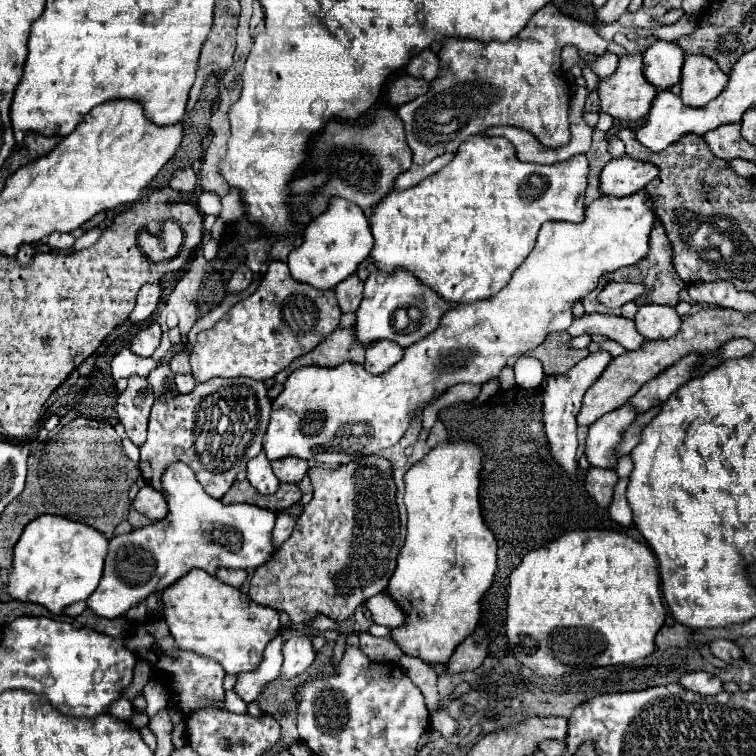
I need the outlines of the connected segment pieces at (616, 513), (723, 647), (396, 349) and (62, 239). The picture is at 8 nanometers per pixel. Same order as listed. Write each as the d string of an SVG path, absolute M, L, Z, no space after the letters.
M620 479L620 483L614 489L614 497L608 507L608 513L612 521L616 521L618 525L634 527L634 513L632 513L630 503L626 501L626 485L628 485L628 479Z
M728 639L710 641L710 651L722 661L734 661L736 657L742 657L740 647L734 641L728 641Z
M382 339L382 341L374 341L372 345L366 347L366 367L370 373L384 373L386 369L390 369L394 363L398 363L404 355L404 349L400 345L396 345L394 341Z
M56 231L48 237L48 245L54 249L70 249L74 245L74 241L76 241L76 237L72 233L58 233Z

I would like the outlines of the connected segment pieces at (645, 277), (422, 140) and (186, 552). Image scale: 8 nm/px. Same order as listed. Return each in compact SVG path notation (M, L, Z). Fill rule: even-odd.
M660 219L654 221L654 227L652 227L652 233L650 233L650 251L648 251L648 257L638 263L636 267L622 267L614 273L606 273L604 275L608 281L634 281L634 283L642 283L644 287L648 287L650 291L640 295L634 303L638 307L642 305L648 305L648 303L656 303L656 305L668 305L668 307L674 307L678 303L678 291L684 287L684 281L680 281L676 277L676 271L672 267L672 247L670 247L670 241L666 237L666 231L664 231L664 225Z
M552 3L544 5L538 13L534 13L528 25L516 37L512 37L512 41L484 43L478 39L464 37L444 39L442 49L438 53L440 71L438 77L432 81L430 89L424 95L418 95L414 101L408 101L402 107L398 107L398 115L404 121L406 141L412 149L414 163L424 165L442 153L454 153L460 141L464 141L464 137L484 133L486 129L500 125L526 129L544 147L562 147L570 143L570 87L562 77L560 69L560 51L566 45L576 45L582 51L592 51L600 55L606 51L606 41L596 35L592 25L564 15Z
M174 461L166 467L160 481L168 503L168 515L152 525L110 539L106 573L98 589L86 601L88 609L98 617L116 619L124 615L150 593L162 593L190 569L202 569L208 575L216 575L220 567L254 569L274 553L270 533L276 513L256 505L224 505L198 485L192 469L182 461Z

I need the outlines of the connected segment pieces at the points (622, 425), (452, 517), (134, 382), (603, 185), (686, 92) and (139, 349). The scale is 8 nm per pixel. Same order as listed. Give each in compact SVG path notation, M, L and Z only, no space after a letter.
M626 403L612 413L606 413L596 423L592 423L588 439L586 439L586 457L592 467L602 469L616 469L618 467L618 453L616 443L622 441L624 431L634 421L636 413Z
M442 441L404 475L408 509L408 531L404 547L398 555L398 567L388 583L388 593L406 613L406 625L392 629L392 639L408 655L420 657L424 663L448 663L458 643L468 637L480 619L480 599L490 589L496 573L496 539L484 525L478 489L484 449L472 441Z
M140 375L128 377L128 387L120 393L116 411L118 411L120 423L126 429L126 435L136 445L142 445L146 441L148 415L154 401L156 401L156 395L152 393L152 387L148 387L146 377L140 377Z
M620 157L606 163L600 173L600 193L612 197L626 197L644 189L656 179L660 169L652 163L642 163L632 157Z
M686 55L680 85L680 97L686 105L704 107L724 91L728 75L718 69L716 61L704 55Z
M150 323L148 327L144 327L144 329L140 329L136 333L136 337L132 339L130 349L134 353L138 353L140 357L150 357L156 351L156 347L160 345L161 335L162 329L160 325L158 323Z

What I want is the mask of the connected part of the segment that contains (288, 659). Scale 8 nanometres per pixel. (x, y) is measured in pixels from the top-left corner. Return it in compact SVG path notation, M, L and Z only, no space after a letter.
M296 635L290 637L284 647L282 647L282 655L284 655L284 663L282 663L282 677L298 677L300 673L304 673L316 657L316 651L312 649L312 643L308 637L304 635Z

